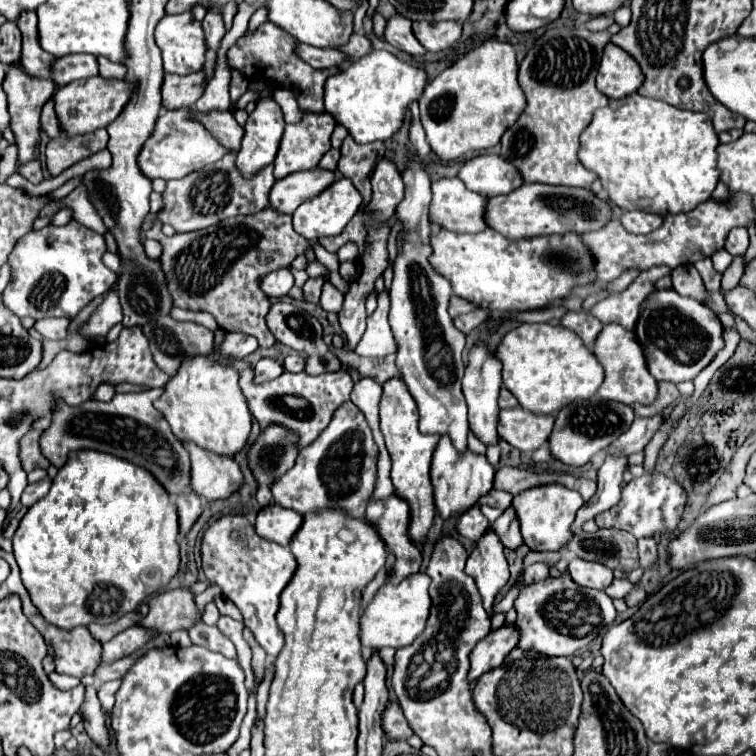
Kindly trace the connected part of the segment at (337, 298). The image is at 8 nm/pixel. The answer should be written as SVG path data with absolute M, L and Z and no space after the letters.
M325 284L323 294L321 294L321 308L337 314L341 310L341 304L343 304L343 294L337 288L333 288L331 284Z

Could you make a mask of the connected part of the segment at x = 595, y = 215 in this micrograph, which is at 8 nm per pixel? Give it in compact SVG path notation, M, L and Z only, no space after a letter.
M523 184L521 188L509 194L489 198L485 208L487 226L511 240L543 234L565 234L571 230L585 234L603 228L609 220L611 220L609 206L603 200L599 200L591 190L549 184Z

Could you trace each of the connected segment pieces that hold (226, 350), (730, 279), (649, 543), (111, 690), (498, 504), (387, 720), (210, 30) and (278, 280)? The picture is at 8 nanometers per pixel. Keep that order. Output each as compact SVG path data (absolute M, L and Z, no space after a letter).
M227 332L225 342L221 346L221 356L249 356L257 350L257 338L243 334L243 332Z
M744 255L733 258L731 266L723 273L721 280L721 288L723 290L731 290L740 282L744 271Z
M641 538L639 540L639 560L643 568L653 568L657 562L657 544L653 538Z
M113 680L113 682L103 682L101 686L99 686L99 690L97 690L97 696L101 698L101 706L103 706L103 712L105 714L109 714L111 710L113 710L113 694L117 692L117 688L119 688L119 680Z
M493 490L489 496L483 496L483 498L481 498L481 504L489 504L489 506L495 506L495 508L507 510L507 508L511 506L511 500L513 500L513 496L511 496L509 492Z
M389 700L383 710L383 732L385 740L407 740L413 736L413 728L405 720L397 700Z
M209 8L205 18L203 18L203 30L205 30L205 40L209 40L209 64L205 64L205 72L209 72L209 78L213 76L213 64L215 64L215 52L219 48L221 38L225 36L225 26L223 26L223 16L217 12L217 8Z
M281 268L277 272L271 272L269 276L265 276L265 280L261 280L261 288L267 296L285 296L293 286L293 274L289 272L289 268Z

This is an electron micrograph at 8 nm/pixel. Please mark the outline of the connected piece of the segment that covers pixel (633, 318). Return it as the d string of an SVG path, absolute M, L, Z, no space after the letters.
M653 266L641 272L633 284L629 284L623 292L611 294L591 308L591 314L599 318L603 324L621 324L625 330L633 330L639 318L639 304L645 300L649 292L653 292L653 282L669 276L669 266Z

